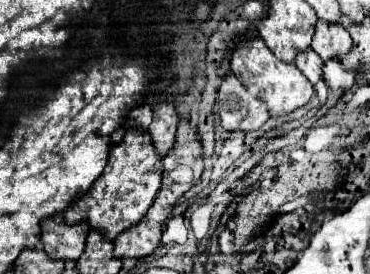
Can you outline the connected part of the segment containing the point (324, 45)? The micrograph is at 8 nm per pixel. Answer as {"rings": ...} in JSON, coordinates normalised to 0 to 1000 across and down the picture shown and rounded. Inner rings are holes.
{"rings":[[[859,77],[854,120],[843,142],[843,179],[870,208],[870,223],[919,215],[941,201],[941,186],[951,179],[951,142],[919,84]]]}

